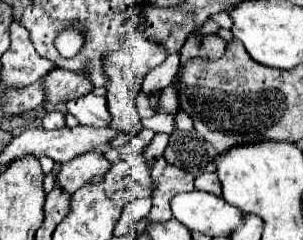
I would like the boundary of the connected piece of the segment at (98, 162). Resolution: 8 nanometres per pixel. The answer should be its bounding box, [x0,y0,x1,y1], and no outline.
[58,151,110,193]

